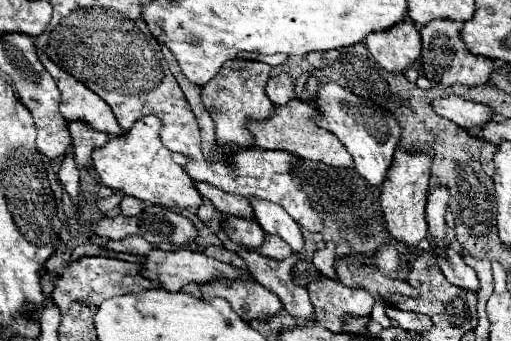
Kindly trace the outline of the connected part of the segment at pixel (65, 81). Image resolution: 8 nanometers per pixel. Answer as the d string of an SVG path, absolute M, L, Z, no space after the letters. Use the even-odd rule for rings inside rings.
M38 53L42 65L48 69L48 73L54 77L62 101L60 101L60 113L66 121L82 121L90 125L94 131L108 133L110 137L122 137L124 131L116 123L116 117L112 115L112 109L92 91L88 91L80 81L72 79L66 71L56 67L50 59L46 59L44 53Z

